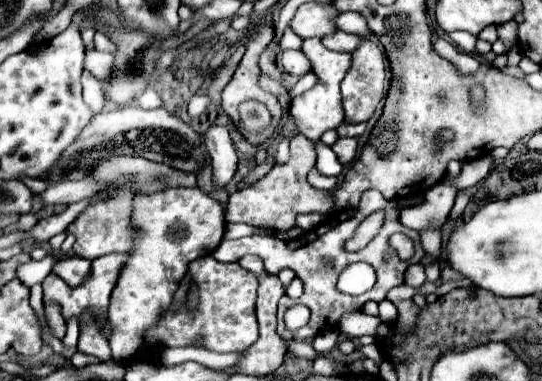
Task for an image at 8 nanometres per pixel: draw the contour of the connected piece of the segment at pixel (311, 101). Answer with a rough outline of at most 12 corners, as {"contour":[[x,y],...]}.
{"contour":[[303,40],[319,82],[291,100],[299,134],[319,140],[343,122],[339,80],[351,54]]}

